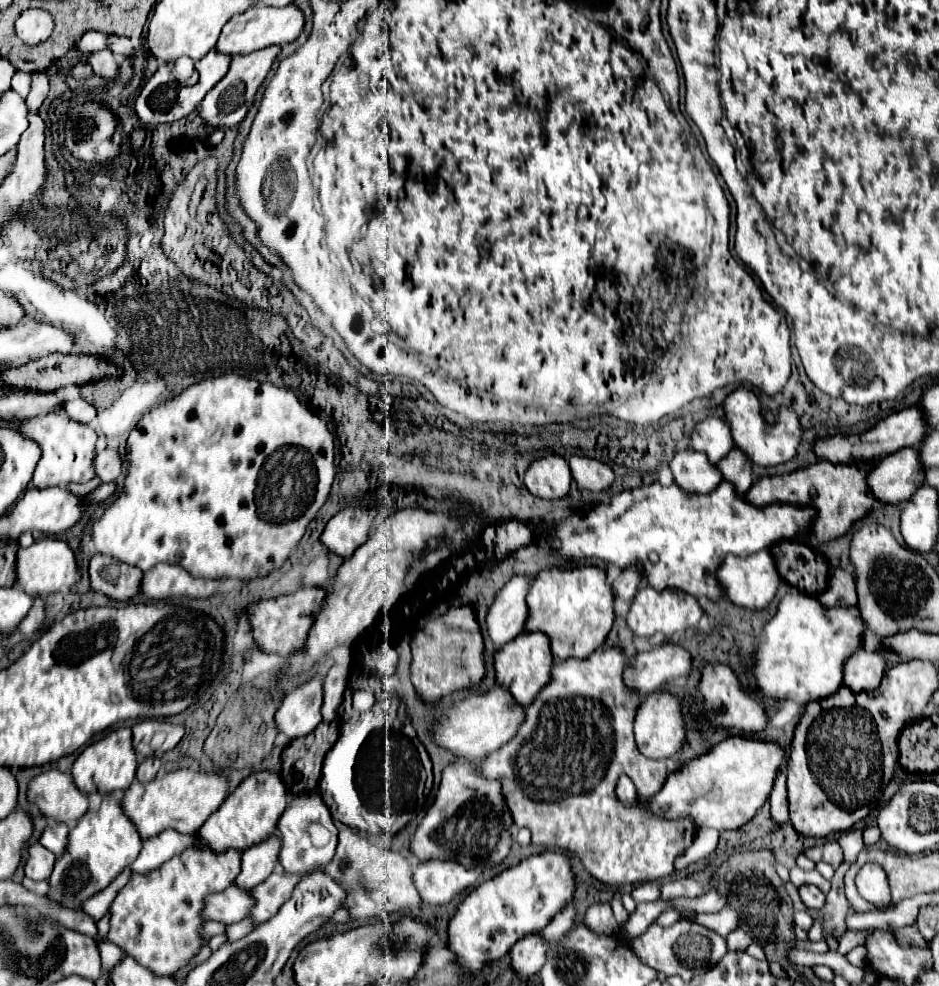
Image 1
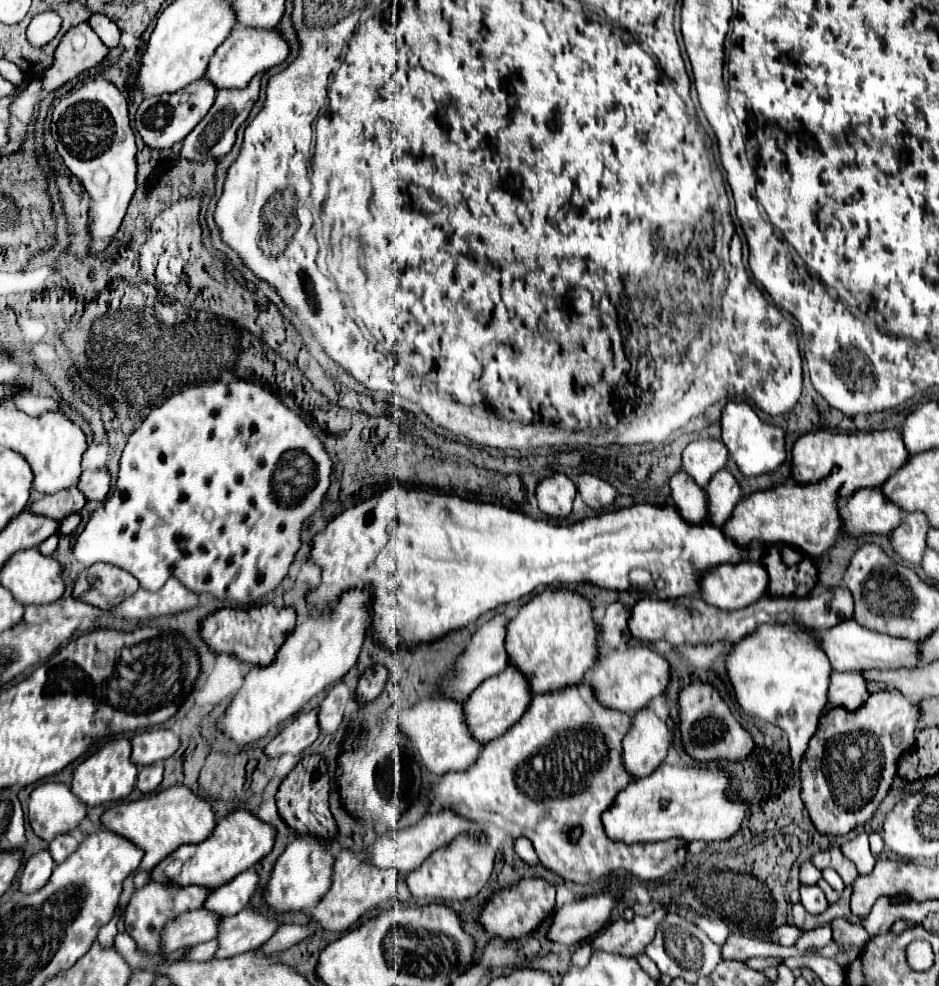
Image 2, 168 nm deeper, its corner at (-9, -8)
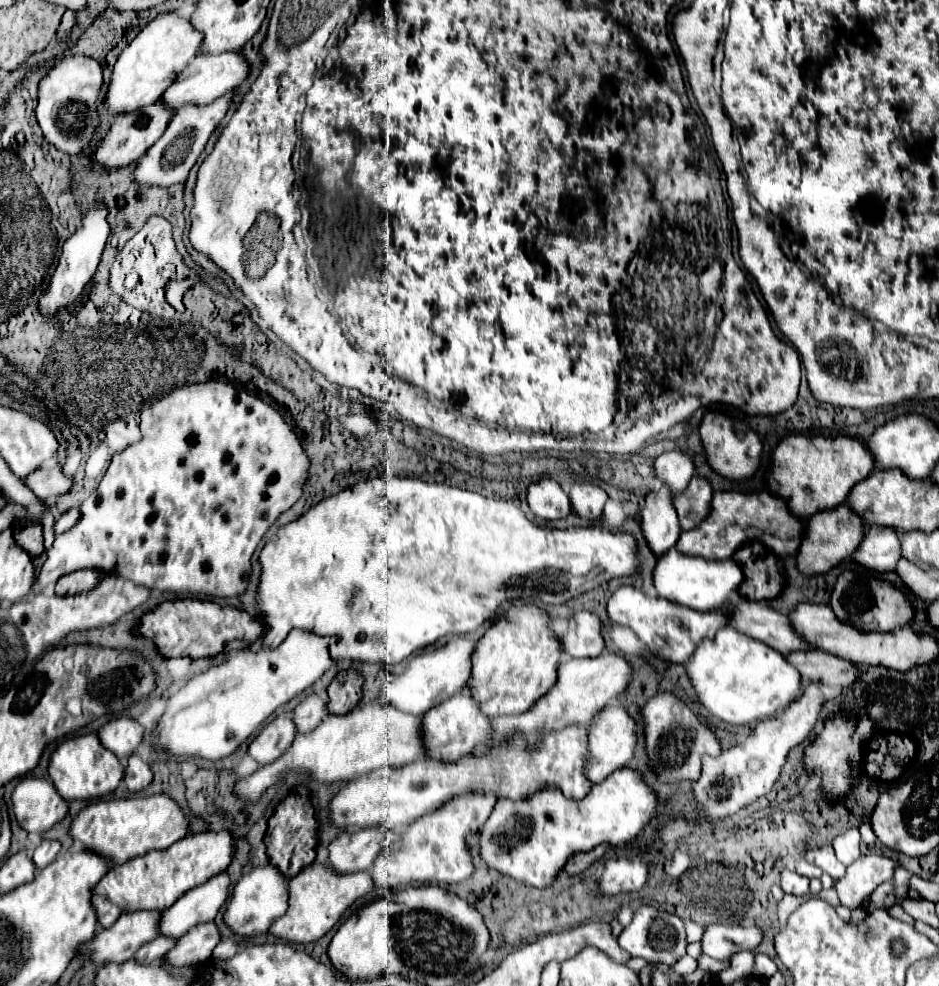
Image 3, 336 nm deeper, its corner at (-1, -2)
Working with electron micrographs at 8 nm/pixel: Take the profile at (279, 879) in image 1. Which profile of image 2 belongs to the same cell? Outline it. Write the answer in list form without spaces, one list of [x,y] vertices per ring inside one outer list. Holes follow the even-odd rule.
[[[244,909],[234,917],[226,917],[218,925],[216,959],[234,957],[246,951],[256,951],[266,939],[274,935],[278,923],[274,917],[262,915],[256,909]]]

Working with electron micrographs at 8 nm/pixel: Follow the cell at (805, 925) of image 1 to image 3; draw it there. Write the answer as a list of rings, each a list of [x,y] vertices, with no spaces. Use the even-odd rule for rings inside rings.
[[[708,925],[702,937],[702,949],[714,959],[730,959],[730,955],[756,949],[764,939],[764,931],[756,925]]]

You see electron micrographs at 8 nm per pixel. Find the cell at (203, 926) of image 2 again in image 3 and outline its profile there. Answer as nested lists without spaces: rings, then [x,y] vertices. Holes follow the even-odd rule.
[[[138,911],[138,913],[126,913],[122,917],[118,917],[118,921],[104,929],[104,927],[98,927],[98,933],[94,935],[92,941],[88,941],[86,945],[82,945],[82,949],[78,949],[78,953],[84,953],[86,955],[86,961],[96,961],[98,965],[102,963],[108,963],[108,961],[116,961],[116,963],[122,963],[130,957],[134,957],[134,953],[160,937],[160,921],[162,921],[162,913],[160,911]]]

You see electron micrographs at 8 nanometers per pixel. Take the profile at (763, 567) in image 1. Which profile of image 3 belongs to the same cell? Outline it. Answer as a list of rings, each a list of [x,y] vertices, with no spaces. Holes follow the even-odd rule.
[[[676,547],[668,549],[654,569],[654,585],[658,595],[696,611],[718,609],[718,605],[724,605],[738,591],[742,581],[744,573],[734,559],[710,561],[704,557],[690,557],[680,553]]]

